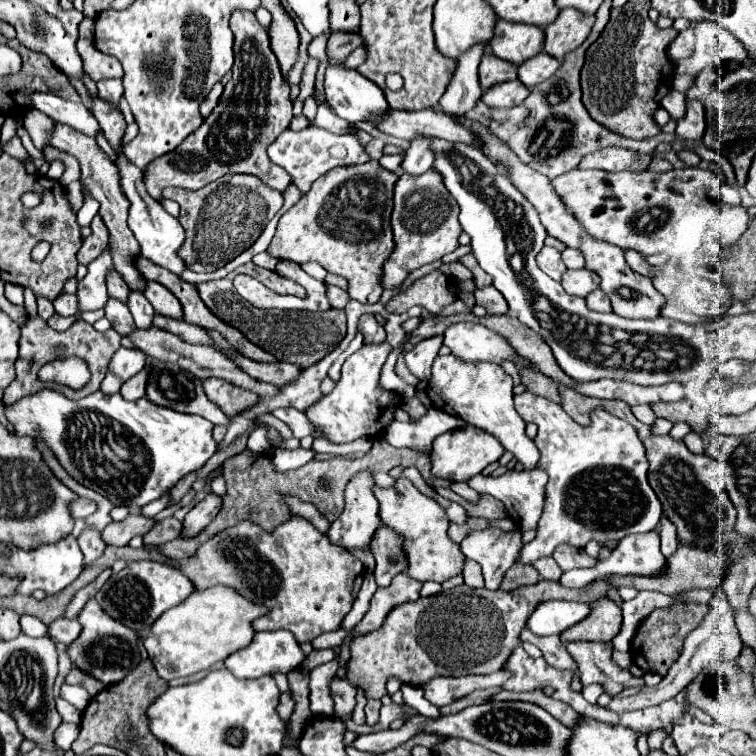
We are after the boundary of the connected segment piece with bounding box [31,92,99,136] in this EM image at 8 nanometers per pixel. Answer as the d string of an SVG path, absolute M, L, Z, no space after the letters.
M33 92L31 96L31 108L47 114L49 118L53 118L55 122L67 124L87 136L95 136L99 130L99 124L95 120L95 116L77 102L69 102L63 100L55 94L43 94L43 92Z

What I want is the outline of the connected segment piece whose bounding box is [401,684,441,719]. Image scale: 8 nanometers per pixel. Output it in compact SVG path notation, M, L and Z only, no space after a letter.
M402 684L401 692L404 703L417 710L419 714L431 719L441 715L439 709L424 698L421 687Z

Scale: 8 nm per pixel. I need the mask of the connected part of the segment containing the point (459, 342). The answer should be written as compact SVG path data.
M459 322L449 326L445 332L445 346L449 346L451 354L463 362L503 364L503 360L509 360L519 368L535 370L535 364L531 360L517 358L519 354L505 336L489 330L479 322Z

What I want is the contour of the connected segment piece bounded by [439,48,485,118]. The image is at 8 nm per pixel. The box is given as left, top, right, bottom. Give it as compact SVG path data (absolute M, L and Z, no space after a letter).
M471 48L465 52L465 56L459 56L457 62L457 72L445 92L445 96L439 100L439 108L451 116L451 118L461 118L465 116L475 104L481 100L481 86L479 86L479 62L483 56L485 48Z

